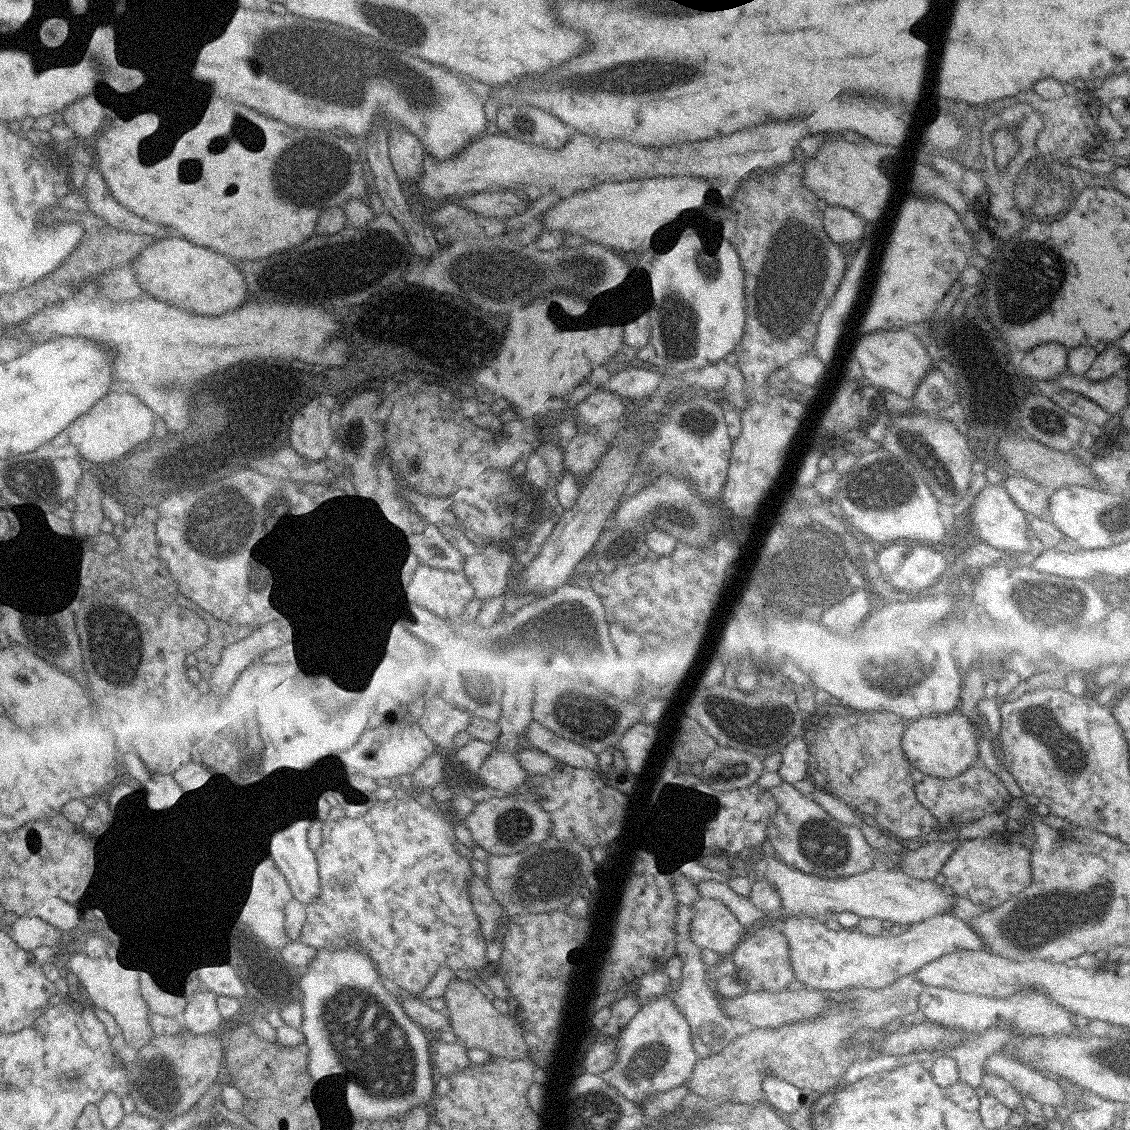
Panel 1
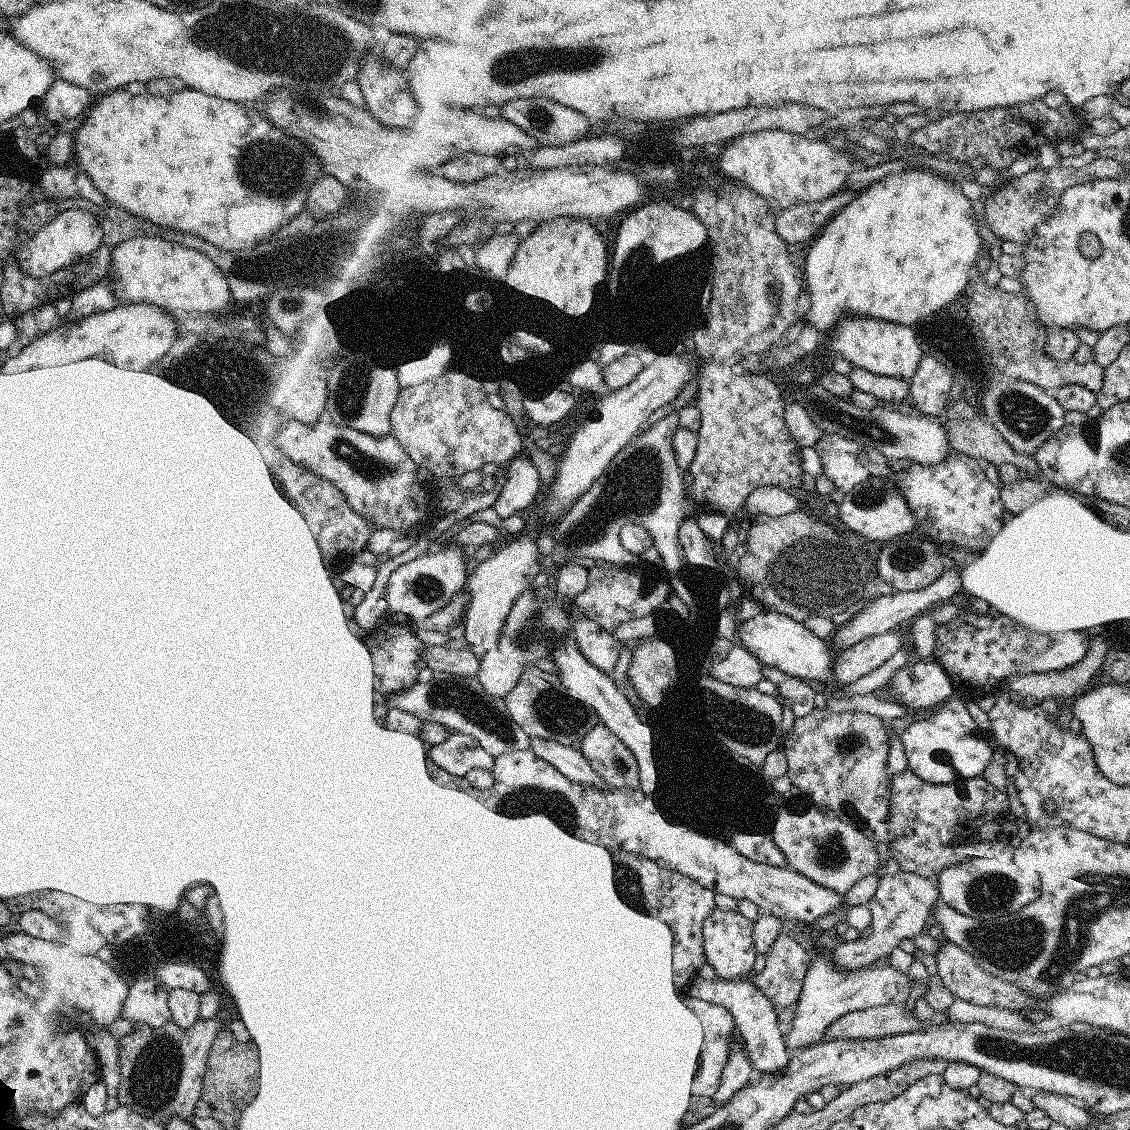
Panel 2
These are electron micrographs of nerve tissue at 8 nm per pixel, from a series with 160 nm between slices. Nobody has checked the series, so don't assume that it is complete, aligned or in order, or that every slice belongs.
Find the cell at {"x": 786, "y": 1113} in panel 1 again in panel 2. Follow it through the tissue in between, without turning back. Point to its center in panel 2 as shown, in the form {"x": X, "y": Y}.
{"x": 755, "y": 1019}

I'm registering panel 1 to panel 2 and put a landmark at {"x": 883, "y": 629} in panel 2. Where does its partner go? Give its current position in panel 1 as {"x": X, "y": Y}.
{"x": 876, "y": 627}

